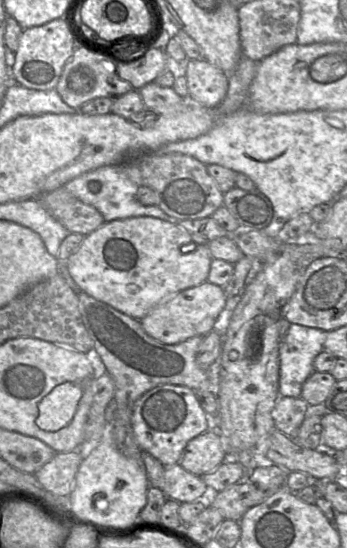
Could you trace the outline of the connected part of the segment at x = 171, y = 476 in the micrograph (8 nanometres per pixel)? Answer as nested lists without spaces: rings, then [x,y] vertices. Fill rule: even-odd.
[[[179,463],[165,466],[162,491],[179,503],[204,500],[210,495],[202,477],[188,472]]]

